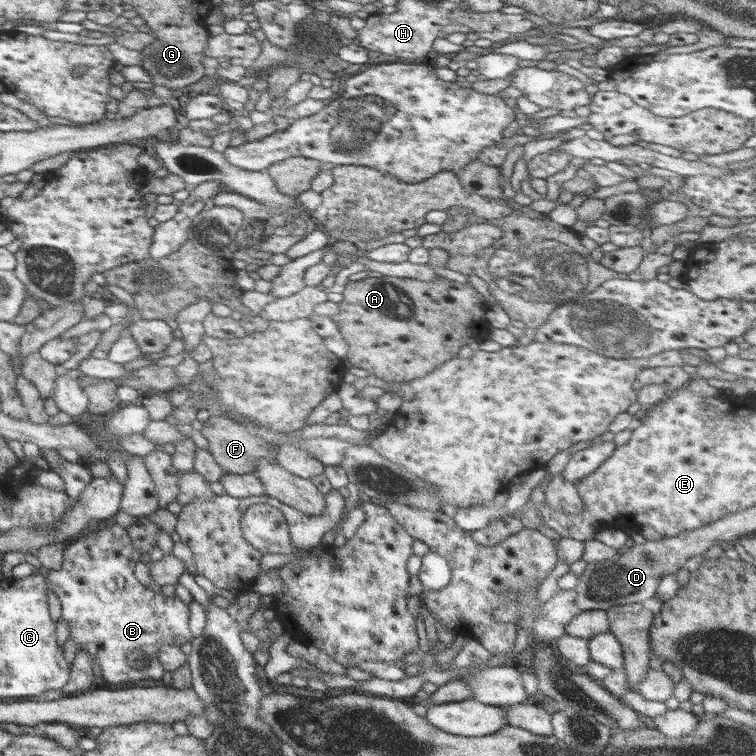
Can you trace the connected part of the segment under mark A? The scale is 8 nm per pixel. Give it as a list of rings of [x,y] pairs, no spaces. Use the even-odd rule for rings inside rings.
[[[372,275],[364,280],[348,282],[342,295],[343,300],[338,303],[337,312],[330,318],[335,322],[343,341],[347,343],[345,359],[351,366],[363,368],[368,374],[381,381],[401,383],[421,378],[429,373],[429,370],[433,370],[437,364],[453,358],[461,348],[461,344],[487,339],[489,325],[483,314],[489,306],[483,296],[477,294],[469,283],[457,284],[442,277],[434,282],[420,282],[409,278]]]

